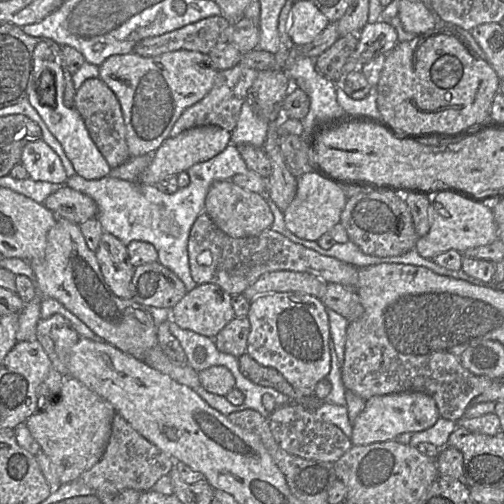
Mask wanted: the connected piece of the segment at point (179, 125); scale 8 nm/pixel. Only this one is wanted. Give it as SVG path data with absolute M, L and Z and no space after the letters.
M239 63L229 69L218 71L213 87L207 95L194 105L186 108L170 131L170 137L175 137L181 132L206 125L219 126L231 132L239 118L241 107L247 100L249 88L257 78L258 71L248 67L243 67Z

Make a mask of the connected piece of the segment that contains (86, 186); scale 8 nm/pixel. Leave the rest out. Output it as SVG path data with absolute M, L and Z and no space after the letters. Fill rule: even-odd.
M231 142L213 158L189 167L186 170L190 178L189 184L172 194L162 193L152 184L120 180L109 175L100 179L86 180L75 174L66 179L65 186L95 201L97 214L94 218L101 223L104 232L115 236L126 246L134 240L152 244L157 251L157 261L174 272L183 281L188 292L197 286L189 266L187 249L189 233L196 218L204 212L208 190L215 181L231 180L234 175L245 173L247 170L238 146ZM162 216L169 216L178 225L177 237L167 236L160 230Z

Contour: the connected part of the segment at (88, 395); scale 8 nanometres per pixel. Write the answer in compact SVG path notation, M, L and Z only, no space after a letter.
M63 378L58 401L48 410L39 410L26 420L26 426L40 450L50 459L62 485L77 481L103 456L116 412L113 406L78 380Z

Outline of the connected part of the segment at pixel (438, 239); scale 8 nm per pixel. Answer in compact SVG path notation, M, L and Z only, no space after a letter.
M441 192L431 197L429 205L430 229L416 242L418 254L432 260L436 255L456 250L463 253L467 249L485 246L498 239L497 226L491 204L485 204L458 194Z

